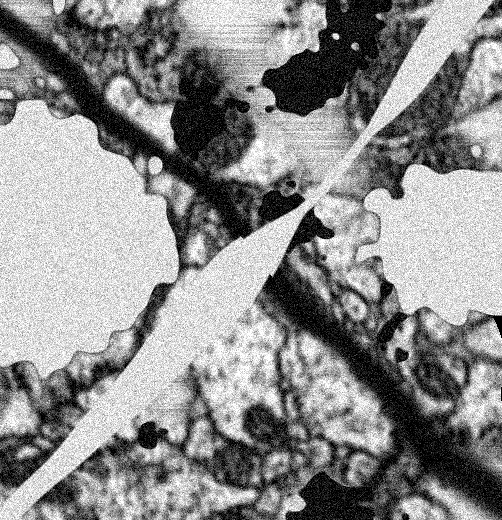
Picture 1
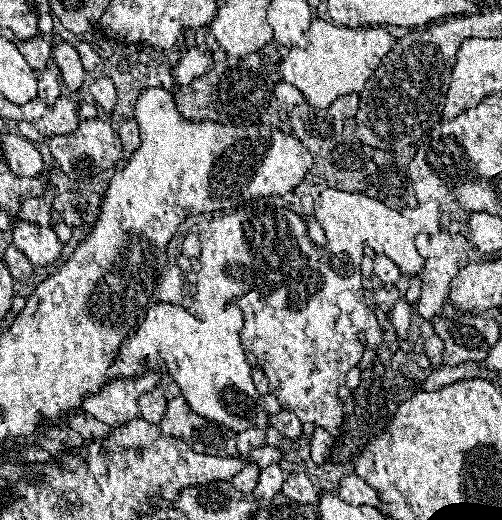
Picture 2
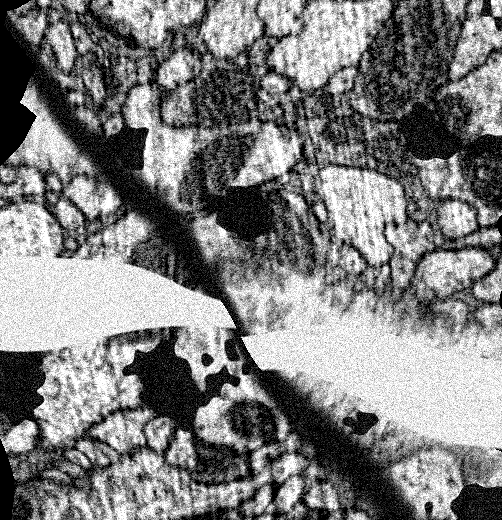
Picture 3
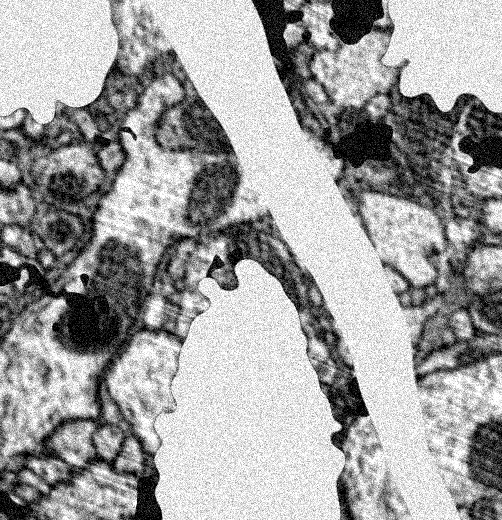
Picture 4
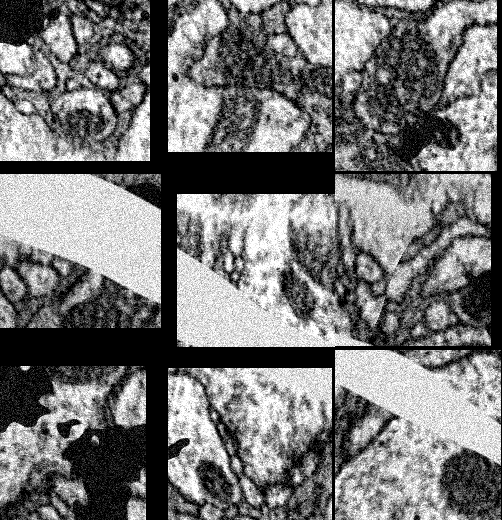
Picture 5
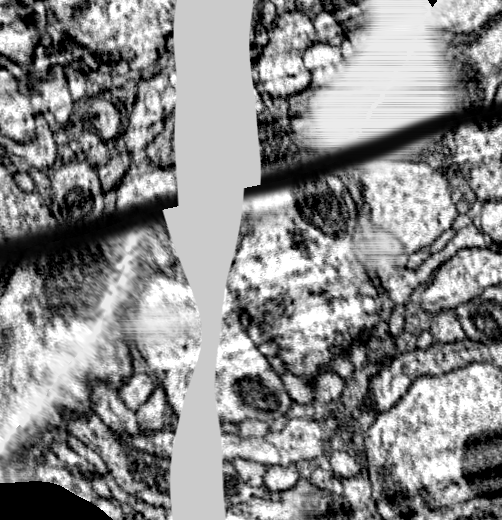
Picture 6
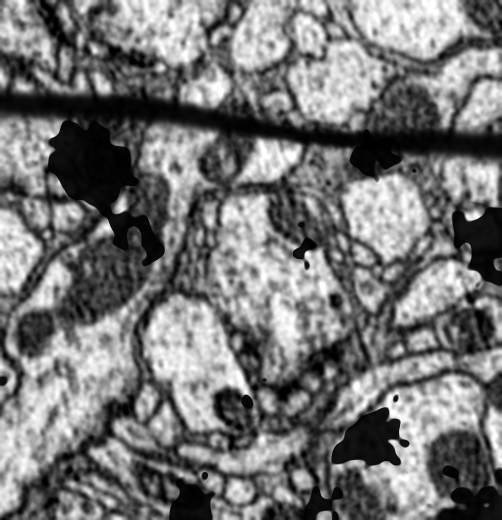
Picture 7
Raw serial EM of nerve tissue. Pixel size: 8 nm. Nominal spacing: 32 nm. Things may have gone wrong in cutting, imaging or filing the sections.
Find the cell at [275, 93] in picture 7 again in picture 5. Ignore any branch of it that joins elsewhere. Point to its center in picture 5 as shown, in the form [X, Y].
[282, 44]

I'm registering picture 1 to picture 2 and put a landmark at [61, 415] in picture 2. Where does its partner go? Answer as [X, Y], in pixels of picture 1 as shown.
[57, 414]

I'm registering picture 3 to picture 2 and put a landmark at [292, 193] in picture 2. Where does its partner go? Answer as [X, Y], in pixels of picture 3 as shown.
[289, 173]

